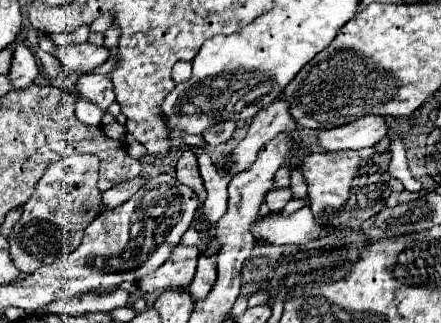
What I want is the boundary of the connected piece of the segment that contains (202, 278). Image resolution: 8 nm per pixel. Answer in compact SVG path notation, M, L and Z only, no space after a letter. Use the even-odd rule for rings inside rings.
M202 262L202 268L196 270L196 276L194 276L192 284L188 286L188 290L194 296L194 300L202 300L212 290L214 282L216 282L216 264Z

